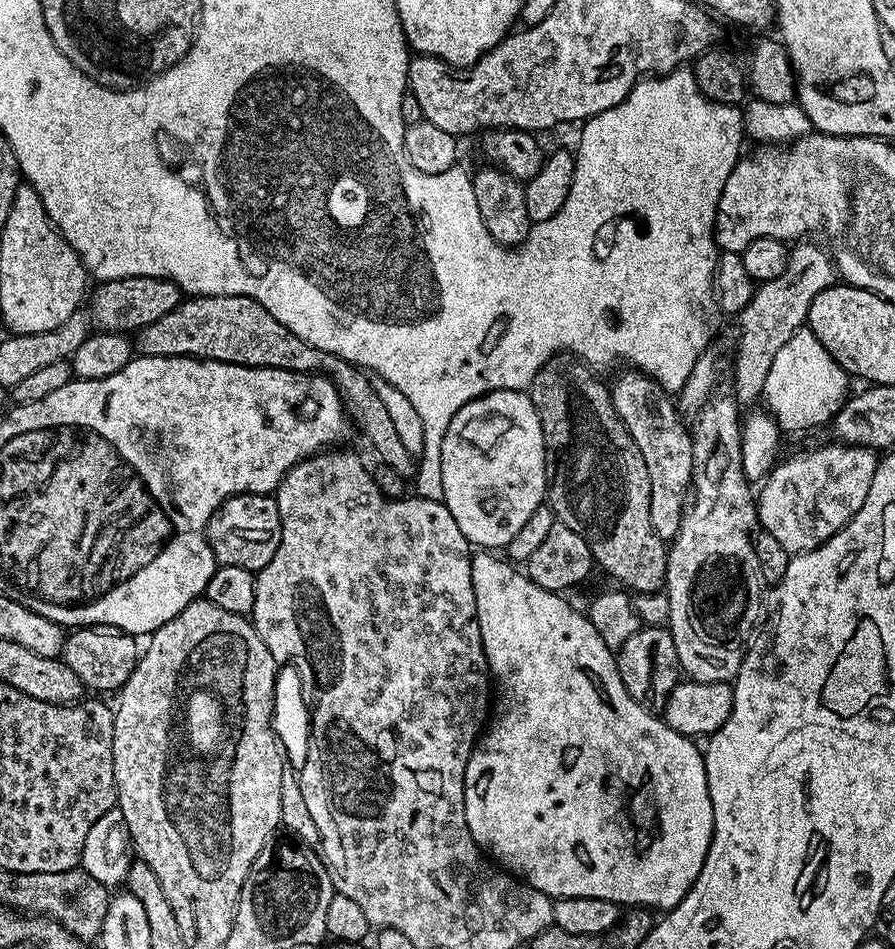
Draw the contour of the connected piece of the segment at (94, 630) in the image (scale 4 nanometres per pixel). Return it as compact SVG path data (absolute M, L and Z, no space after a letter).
M89 624L69 631L64 637L62 659L84 683L85 689L97 688L100 692L112 692L123 688L140 659L141 649L136 648L137 637L109 624Z

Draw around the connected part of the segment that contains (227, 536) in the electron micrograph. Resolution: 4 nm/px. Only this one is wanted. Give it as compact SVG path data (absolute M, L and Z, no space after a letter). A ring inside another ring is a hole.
M243 492L224 500L208 520L206 535L217 565L242 566L258 574L272 561L282 538L282 518L278 514L275 495Z

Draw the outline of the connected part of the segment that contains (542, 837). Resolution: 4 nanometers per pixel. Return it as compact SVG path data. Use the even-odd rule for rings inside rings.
M480 550L472 557L472 581L474 582L474 602L476 603L476 617L478 618L478 626L482 634L482 646L484 653L488 659L488 670L491 679L494 681L494 692L500 697L495 697L494 707L490 712L490 719L487 721L486 727L483 729L482 735L477 739L476 747L473 748L470 758L466 762L466 774L464 775L464 809L466 810L466 826L470 830L470 834L474 838L474 842L481 848L501 869L507 870L511 875L521 879L525 884L536 888L542 894L553 898L565 896L566 898L606 898L610 902L621 906L635 906L640 910L671 910L678 906L678 902L682 902L682 898L686 898L686 894L690 890L690 886L694 886L694 882L698 878L698 874L702 870L702 866L706 862L706 854L708 847L712 841L712 827L714 826L714 810L710 802L710 790L706 782L706 766L704 765L703 751L698 747L695 739L678 734L674 730L670 730L670 726L664 723L659 715L653 714L648 709L643 708L638 702L634 702L634 698L630 698L630 694L626 690L626 686L622 686L622 674L618 674L618 666L616 665L616 654L613 649L606 646L606 642L602 642L602 638L598 638L598 630L594 630L594 626L589 622L587 615L583 611L580 612L571 604L570 601L558 592L547 592L542 586L538 586L523 571L520 572L515 563L509 562L503 555L497 554L492 550Z

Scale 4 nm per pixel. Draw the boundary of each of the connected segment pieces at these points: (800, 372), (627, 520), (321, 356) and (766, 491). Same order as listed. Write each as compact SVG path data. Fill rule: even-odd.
M805 326L794 334L794 338L790 338L790 342L786 342L786 346L782 346L782 350L778 350L778 358L774 358L774 366L770 366L768 387L764 389L762 400L768 403L767 411L781 430L785 433L804 432L815 424L824 424L827 420L829 423L835 417L850 395L848 380L849 373L841 364L834 362L826 346L822 346L822 342L818 342L815 334Z
M554 354L548 359L546 366L542 366L542 370L538 370L538 374L532 383L530 395L534 406L540 412L544 446L548 449L548 462L550 465L550 483L546 493L546 500L552 511L555 512L559 523L570 526L570 530L574 530L574 534L582 534L582 538L586 538L595 567L599 571L601 568L602 571L609 572L614 579L622 583L619 585L631 590L633 593L656 594L664 588L664 575L668 569L668 548L650 522L650 474L646 470L646 458L642 458L642 450L638 450L634 438L630 438L628 427L622 422L622 418L618 418L618 414L612 405L612 394L609 385L607 383L603 384L592 372L595 371L575 354Z
M194 296L181 299L170 314L163 315L156 322L150 322L134 336L134 348L142 356L195 356L198 360L217 360L251 368L277 368L291 372L311 372L328 377L340 392L344 411L351 423L360 427L370 447L376 451L383 467L398 470L406 478L411 477L416 464L412 452L388 409L388 404L376 393L365 369L302 342L294 330L286 330L266 306L254 302L249 296Z
M831 442L825 448L816 448L813 452L804 452L801 456L794 456L790 460L777 463L772 471L767 475L763 481L762 487L758 492L758 503L756 506L756 515L758 517L758 524L763 531L774 534L774 538L778 538L778 542L782 542L782 546L786 546L786 550L790 554L797 552L809 552L814 550L822 542L826 542L834 534L838 534L846 527L850 521L854 518L854 514L858 514L858 510L862 506L862 502L866 502L866 494L870 494L870 482L874 482L874 474L876 473L876 465L878 463L878 456L873 449L870 448L858 448L851 444L842 444L839 442Z

